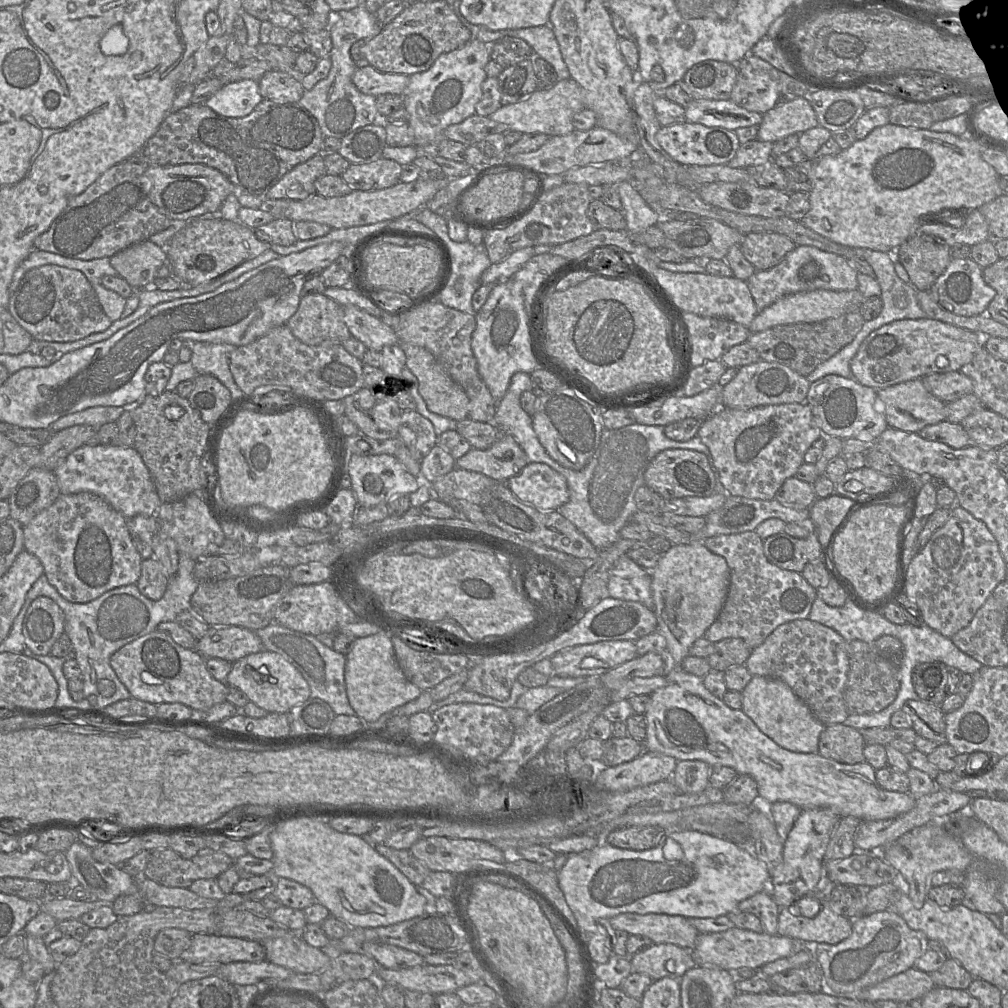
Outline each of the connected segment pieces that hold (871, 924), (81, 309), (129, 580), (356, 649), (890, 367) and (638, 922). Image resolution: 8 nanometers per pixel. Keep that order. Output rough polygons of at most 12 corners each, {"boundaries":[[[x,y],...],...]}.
{"boundaries":[[[891,909],[834,945],[803,943],[822,991],[855,996],[914,967],[927,948]],[[26,272],[7,309],[35,340],[112,324],[85,275]],[[60,494],[23,526],[24,549],[66,600],[136,584],[127,518]],[[383,632],[346,655],[348,701],[368,723],[418,698]],[[938,320],[874,330],[851,360],[875,390],[960,371],[984,338]],[[622,913],[615,930],[693,950],[699,931],[680,915]]]}

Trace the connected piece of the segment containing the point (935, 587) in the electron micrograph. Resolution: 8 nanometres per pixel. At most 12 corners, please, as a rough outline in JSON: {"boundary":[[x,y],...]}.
{"boundary":[[961,507],[907,565],[906,596],[951,638],[1006,579]]}

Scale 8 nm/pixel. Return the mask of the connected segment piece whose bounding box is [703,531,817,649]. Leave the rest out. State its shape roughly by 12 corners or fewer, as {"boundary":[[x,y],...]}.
{"boundary":[[755,531],[703,541],[725,558],[727,598],[703,636],[754,649],[808,618],[816,589],[780,569]]}

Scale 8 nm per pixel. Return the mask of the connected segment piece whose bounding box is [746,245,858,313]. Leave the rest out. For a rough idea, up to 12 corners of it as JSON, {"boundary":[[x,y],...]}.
{"boundary":[[796,246],[746,281],[757,312],[791,294],[856,290],[846,259]]}

